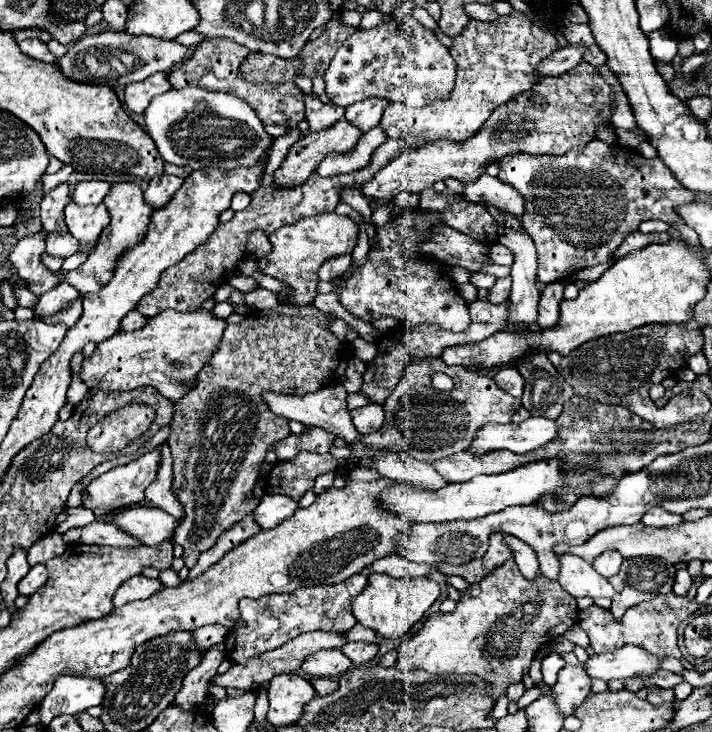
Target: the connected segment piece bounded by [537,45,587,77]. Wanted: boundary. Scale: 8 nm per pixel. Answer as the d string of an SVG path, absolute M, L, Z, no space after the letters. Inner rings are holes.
M569 45L569 47L563 47L563 49L557 49L553 55L549 55L545 61L541 61L541 65L537 67L539 71L539 77L545 77L545 75L563 75L565 71L573 69L577 63L583 61L583 53L587 49L581 47L581 45Z

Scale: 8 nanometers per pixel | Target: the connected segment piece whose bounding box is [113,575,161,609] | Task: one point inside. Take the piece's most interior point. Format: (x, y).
(138, 587)

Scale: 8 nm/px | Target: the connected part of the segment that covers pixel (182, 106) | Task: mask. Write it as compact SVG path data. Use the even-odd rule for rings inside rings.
M201 87L171 89L153 97L145 111L145 125L163 161L191 169L253 167L267 159L275 141L247 101L231 93L205 91Z

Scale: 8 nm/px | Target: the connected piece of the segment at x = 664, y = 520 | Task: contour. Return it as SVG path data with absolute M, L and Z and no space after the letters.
M651 507L651 509L643 515L643 519L641 519L641 523L643 523L643 525L649 525L649 527L669 527L669 525L677 525L677 523L681 523L681 521L683 521L681 515L663 511L663 509L659 509L659 507Z

